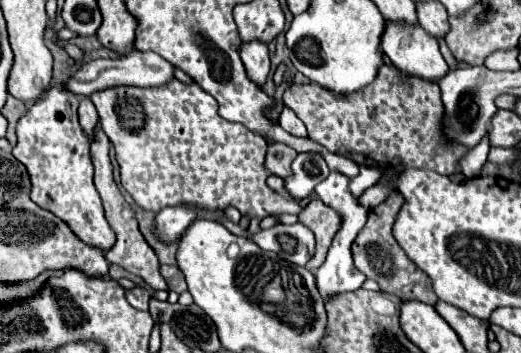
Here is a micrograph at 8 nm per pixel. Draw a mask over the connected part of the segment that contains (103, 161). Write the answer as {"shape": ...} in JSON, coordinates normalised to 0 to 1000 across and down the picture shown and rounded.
{"shape":[[[190,351],[182,363],[182,385],[190,385],[190,397],[182,397],[182,408],[175,408],[175,448],[179,448],[179,470],[182,470],[182,527],[194,550],[194,567],[198,567],[198,584],[202,584],[202,612],[205,612],[205,629],[213,635],[213,646],[225,657],[225,686],[221,697],[202,720],[205,742],[209,748],[228,748],[236,754],[244,771],[274,788],[274,799],[294,816],[294,822],[324,822],[321,816],[321,799],[313,793],[309,771],[305,771],[305,737],[298,725],[298,714],[290,708],[290,697],[278,686],[278,674],[271,669],[267,646],[263,646],[263,618],[259,618],[259,601],[255,589],[244,578],[244,567],[236,561],[232,538],[225,533],[221,510],[217,510],[217,476],[213,476],[213,453],[209,453],[209,397],[205,385],[194,374]]]}

